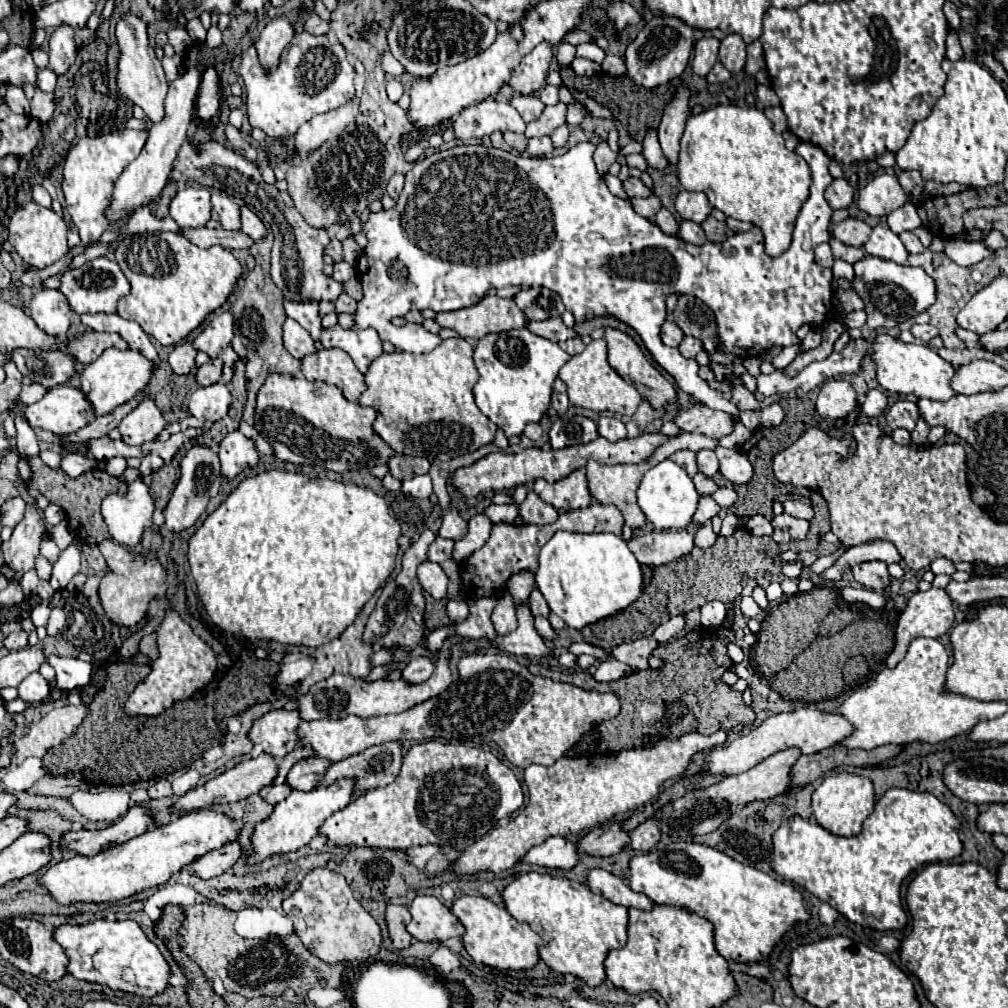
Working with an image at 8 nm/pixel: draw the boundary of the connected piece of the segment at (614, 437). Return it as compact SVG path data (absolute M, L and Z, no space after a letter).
M600 417L600 421L598 421L598 433L602 437L606 437L608 441L618 441L618 439L626 437L626 427L616 417Z

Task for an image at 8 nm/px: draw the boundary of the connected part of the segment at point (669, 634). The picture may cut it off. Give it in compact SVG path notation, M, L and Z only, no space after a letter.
M676 615L676 617L672 617L670 621L662 623L662 625L654 631L654 639L656 639L658 643L664 643L664 641L672 639L674 635L678 635L678 633L682 631L682 627L684 627L684 617Z

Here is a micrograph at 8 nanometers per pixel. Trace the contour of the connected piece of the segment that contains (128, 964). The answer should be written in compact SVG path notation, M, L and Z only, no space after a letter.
M96 919L86 925L60 925L54 929L56 943L64 949L68 955L68 973L76 979L90 981L90 983L102 983L110 989L128 991L142 997L152 997L166 989L170 967L158 947L150 943L134 921L108 921L108 919Z

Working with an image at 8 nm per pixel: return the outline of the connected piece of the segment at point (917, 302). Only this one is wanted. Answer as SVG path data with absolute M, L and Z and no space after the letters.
M864 255L854 263L854 281L852 287L856 289L858 297L866 305L868 313L868 329L880 327L894 327L916 313L926 311L936 301L936 285L930 275L926 275L920 267L898 265L888 259L880 259L876 255Z

